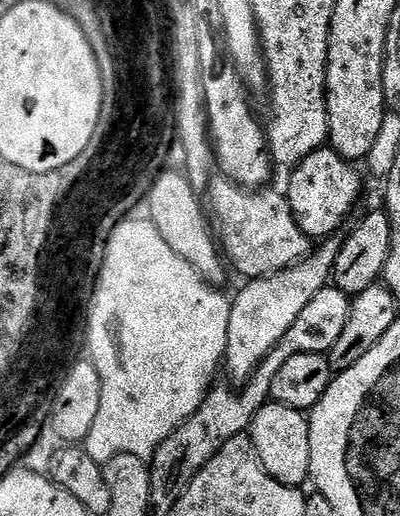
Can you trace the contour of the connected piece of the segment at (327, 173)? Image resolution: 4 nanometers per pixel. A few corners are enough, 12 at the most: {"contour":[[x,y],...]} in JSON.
{"contour":[[331,147],[290,169],[285,195],[315,242],[351,216],[363,180]]}

